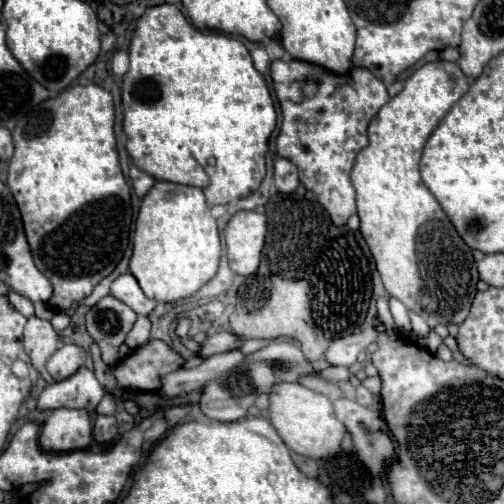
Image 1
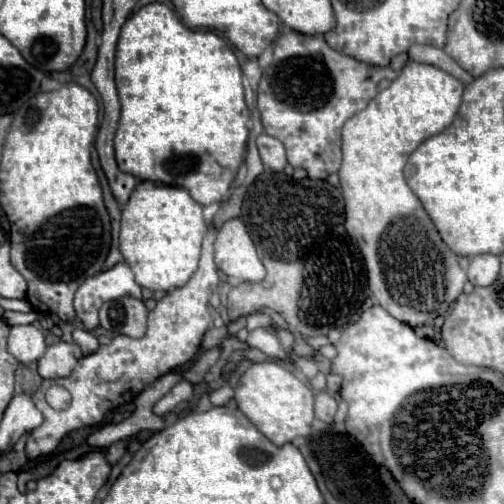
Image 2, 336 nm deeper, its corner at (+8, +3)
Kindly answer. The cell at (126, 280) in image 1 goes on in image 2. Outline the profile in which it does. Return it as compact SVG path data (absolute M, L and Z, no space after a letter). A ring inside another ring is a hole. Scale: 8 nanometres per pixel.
M120 262L114 268L88 278L76 292L74 308L82 324L92 330L98 326L98 310L102 302L118 300L124 296L142 298L142 288L136 284L128 264Z

